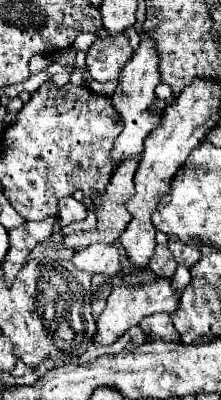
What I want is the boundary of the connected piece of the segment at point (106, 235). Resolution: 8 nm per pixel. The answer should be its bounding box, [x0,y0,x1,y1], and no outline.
[53,160,139,252]

